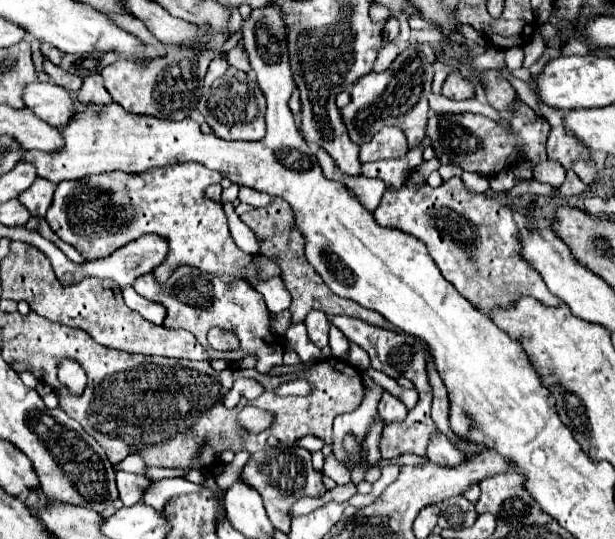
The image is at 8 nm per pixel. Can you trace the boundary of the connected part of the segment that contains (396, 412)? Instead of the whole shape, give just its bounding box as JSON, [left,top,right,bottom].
[379,390,407,422]

